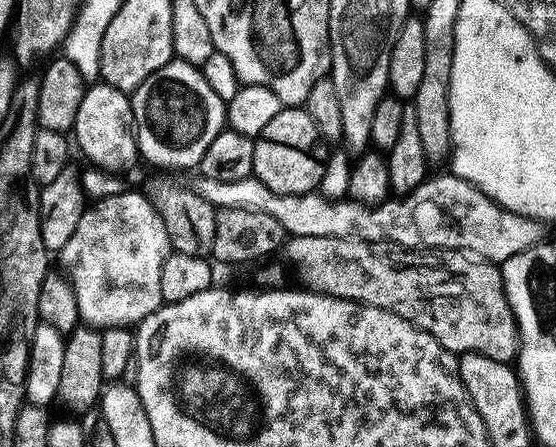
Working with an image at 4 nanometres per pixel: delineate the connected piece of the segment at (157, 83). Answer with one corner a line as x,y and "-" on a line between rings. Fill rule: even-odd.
177,58
170,61
169,64
165,64
160,70
156,70
153,74
147,78
139,86
138,89
132,94
130,101
132,110
134,111
134,131
138,138
138,150
141,159
147,160
150,164
159,164
162,168
194,168
197,169
202,163
204,158
204,150
208,150
208,146
212,146
212,138
216,138
224,130
226,124
226,104
220,98
216,98
216,93
212,91
212,86
208,86
208,82
202,76
201,71
195,65
184,62

